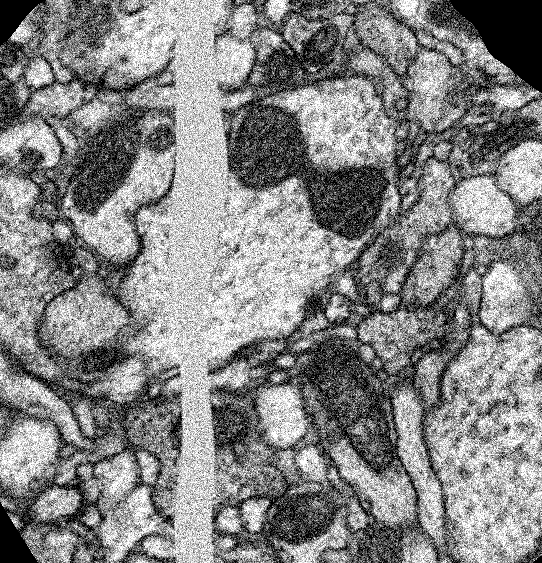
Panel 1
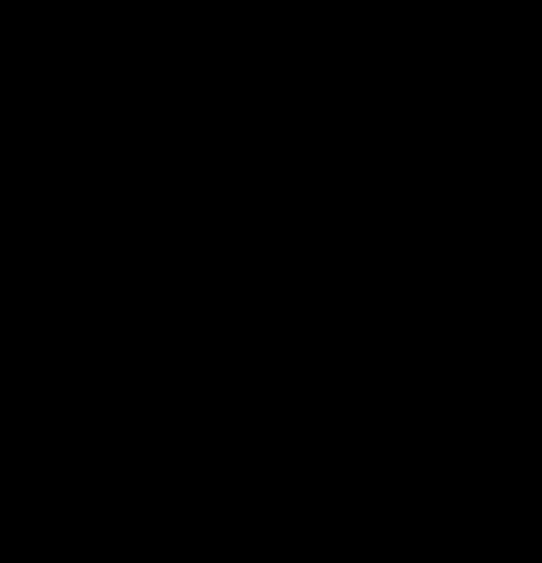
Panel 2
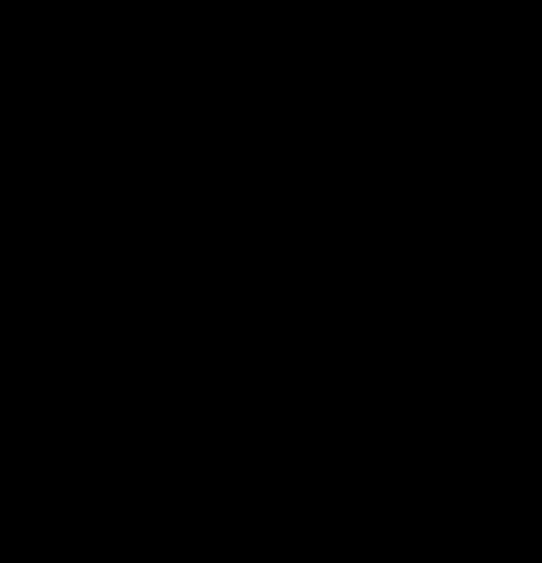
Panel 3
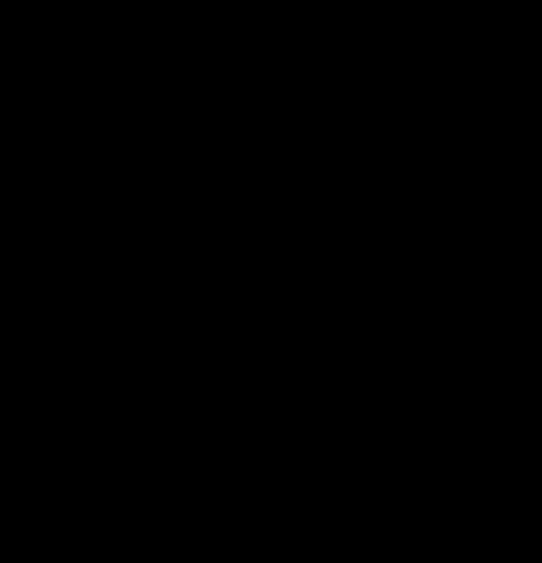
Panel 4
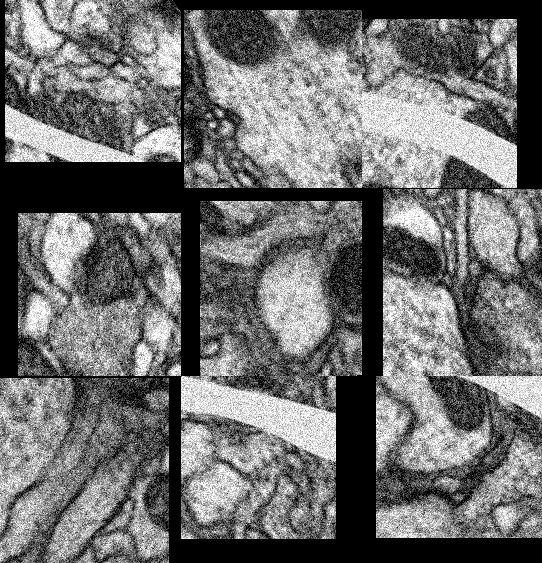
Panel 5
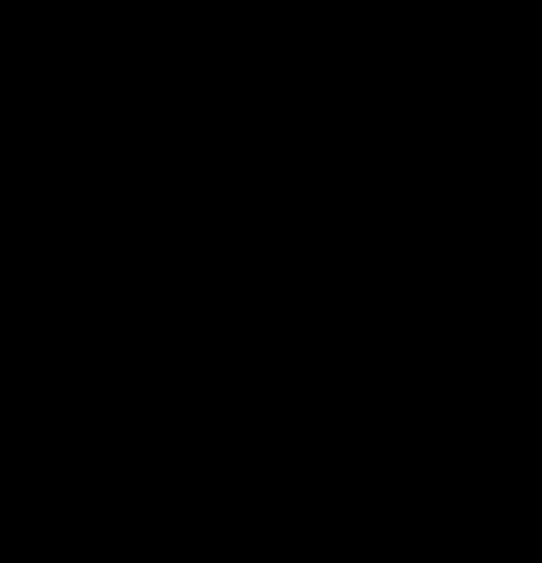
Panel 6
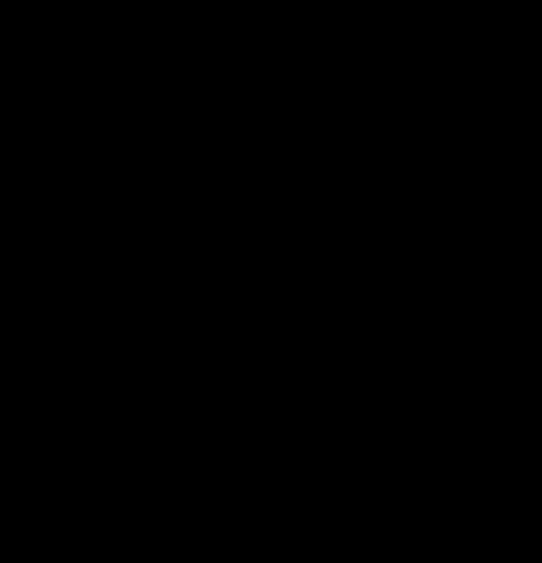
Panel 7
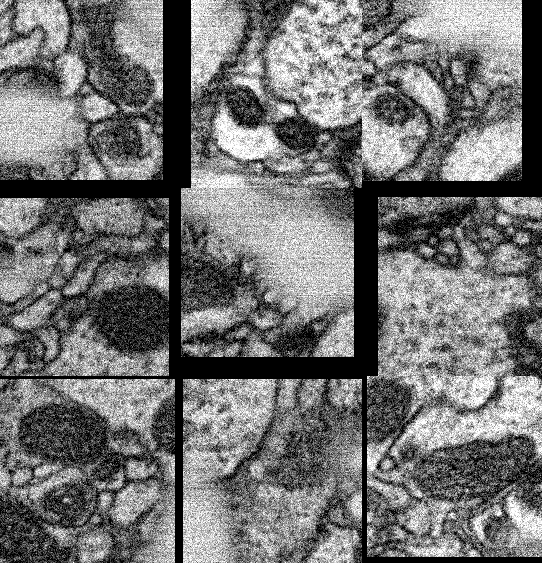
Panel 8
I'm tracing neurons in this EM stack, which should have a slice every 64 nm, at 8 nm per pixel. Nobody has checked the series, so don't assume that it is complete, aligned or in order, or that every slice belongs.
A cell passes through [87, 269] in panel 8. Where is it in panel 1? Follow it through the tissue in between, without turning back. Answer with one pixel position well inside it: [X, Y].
[406, 192]

